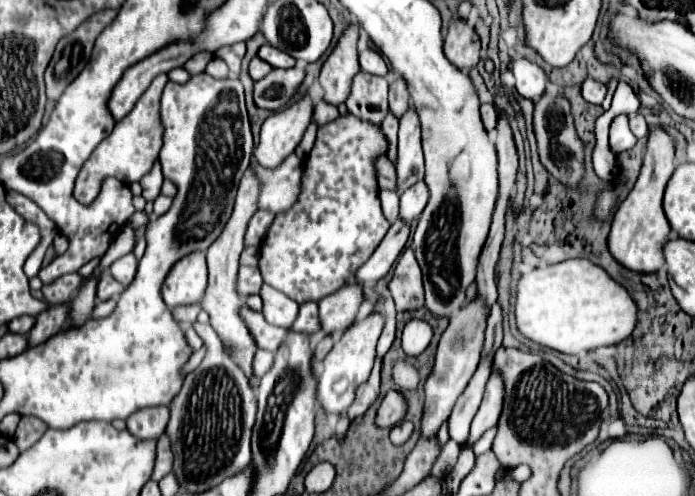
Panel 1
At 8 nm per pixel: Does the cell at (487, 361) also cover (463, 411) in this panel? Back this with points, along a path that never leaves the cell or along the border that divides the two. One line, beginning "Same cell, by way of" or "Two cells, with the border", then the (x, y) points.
Same cell, by way of (475, 387)

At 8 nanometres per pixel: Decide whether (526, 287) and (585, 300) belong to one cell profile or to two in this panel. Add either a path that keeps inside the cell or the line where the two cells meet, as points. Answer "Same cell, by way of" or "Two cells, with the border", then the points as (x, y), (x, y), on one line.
Same cell, by way of (556, 295)

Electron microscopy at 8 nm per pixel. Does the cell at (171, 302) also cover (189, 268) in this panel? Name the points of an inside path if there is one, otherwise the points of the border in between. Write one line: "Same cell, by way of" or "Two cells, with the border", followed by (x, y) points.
Same cell, by way of (173, 301)

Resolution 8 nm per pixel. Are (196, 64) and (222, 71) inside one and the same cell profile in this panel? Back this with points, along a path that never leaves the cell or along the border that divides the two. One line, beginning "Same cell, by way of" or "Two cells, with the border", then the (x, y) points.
Two cells, with the border (205, 72), (206, 66), (210, 63), (211, 57), (213, 57), (214, 54)

